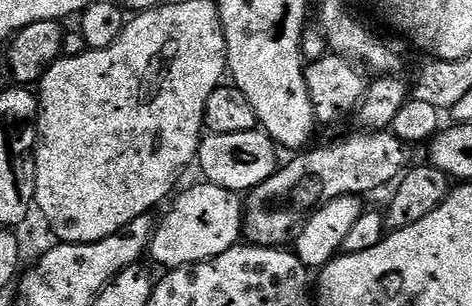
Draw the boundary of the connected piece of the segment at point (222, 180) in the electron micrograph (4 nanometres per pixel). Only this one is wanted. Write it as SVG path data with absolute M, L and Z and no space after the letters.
M263 129L246 133L208 133L200 140L198 164L204 174L201 176L207 182L233 193L247 193L262 185L262 181L266 181L278 170L276 151L278 144Z

